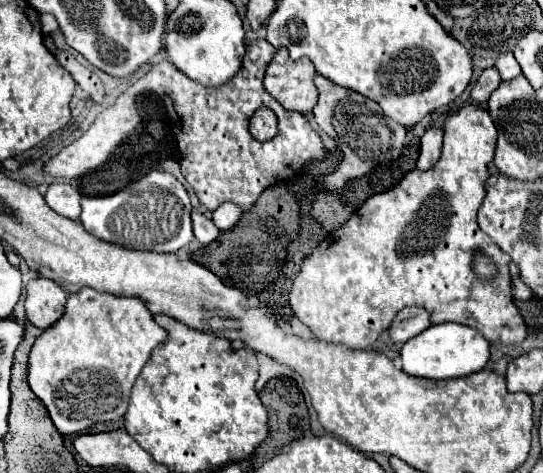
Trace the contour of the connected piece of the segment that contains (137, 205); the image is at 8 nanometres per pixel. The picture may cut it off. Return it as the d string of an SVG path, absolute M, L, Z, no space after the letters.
M152 170L142 180L130 184L128 188L112 196L82 198L80 206L82 226L96 238L102 238L104 242L114 242L122 248L176 252L194 238L190 220L190 198L184 186L168 172Z

